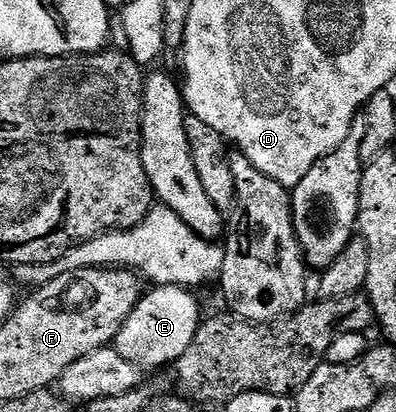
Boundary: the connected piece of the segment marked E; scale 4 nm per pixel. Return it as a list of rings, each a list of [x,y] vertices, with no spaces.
[[[167,284],[154,286],[151,290],[142,294],[135,309],[131,309],[127,321],[123,321],[123,329],[119,329],[115,340],[115,349],[136,367],[168,368],[176,359],[183,357],[183,353],[187,353],[187,345],[195,341],[195,333],[203,322],[203,314],[193,296],[196,294],[188,287]]]

